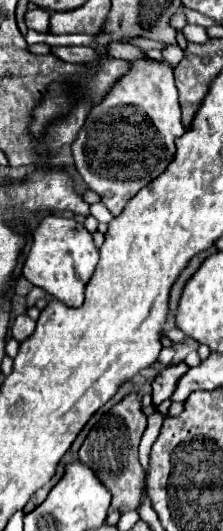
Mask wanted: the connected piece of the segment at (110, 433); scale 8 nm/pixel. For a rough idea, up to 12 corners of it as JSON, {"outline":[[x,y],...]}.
{"outline":[[130,394],[98,420],[78,452],[112,494],[138,510],[146,414]]}

